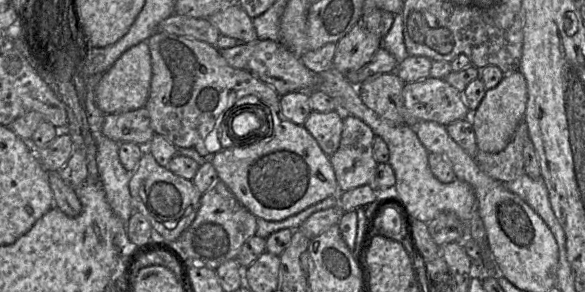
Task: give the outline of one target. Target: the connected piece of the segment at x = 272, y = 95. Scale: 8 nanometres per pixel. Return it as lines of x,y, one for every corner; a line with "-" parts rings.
155,32
146,42
151,56
152,79
145,108
155,134
162,135
176,148
193,148
211,161
212,155
223,149
218,141
219,125
233,137
232,121
243,115
237,112
236,106
248,106
253,110
245,114
259,117
261,109
257,102
243,103
240,100
243,97
255,97
270,109
271,116
279,119
281,96
276,90
250,72
231,67
215,45
164,32

